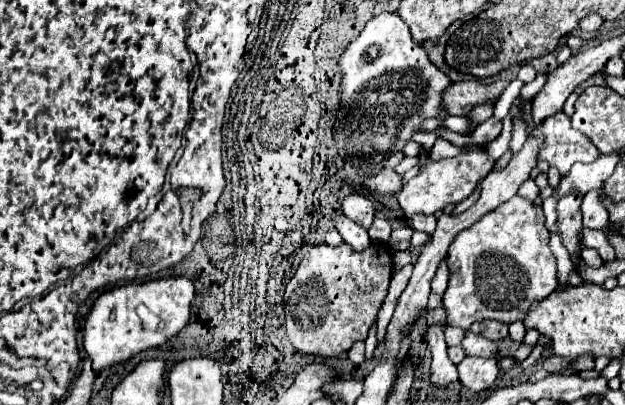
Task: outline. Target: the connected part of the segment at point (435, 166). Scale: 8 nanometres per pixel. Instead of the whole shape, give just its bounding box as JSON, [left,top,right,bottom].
[399,149,495,217]

